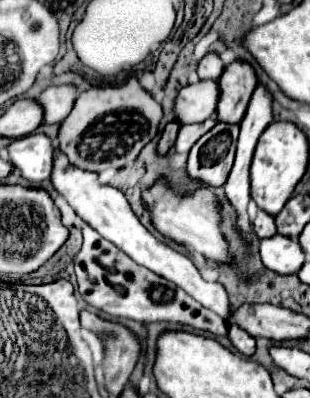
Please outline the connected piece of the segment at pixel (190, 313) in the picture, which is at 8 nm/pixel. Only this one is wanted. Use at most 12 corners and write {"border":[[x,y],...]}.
{"border":[[81,223],[79,293],[105,313],[213,335],[221,319]]}

